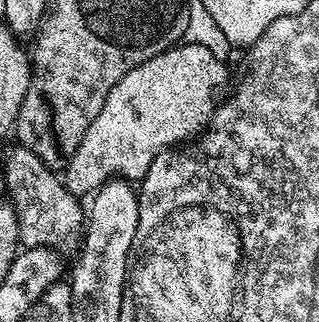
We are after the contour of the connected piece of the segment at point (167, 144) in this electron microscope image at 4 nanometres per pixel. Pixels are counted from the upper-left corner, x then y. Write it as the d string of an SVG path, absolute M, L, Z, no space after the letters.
M179 43L128 71L108 91L100 115L92 119L92 127L71 155L64 170L66 190L82 199L119 175L141 182L156 155L197 138L205 129L216 108L214 97L221 98L231 84L226 65L204 46Z

